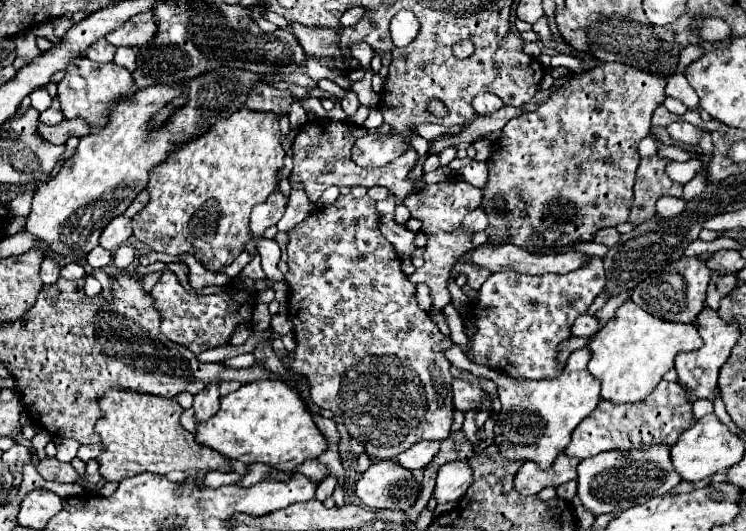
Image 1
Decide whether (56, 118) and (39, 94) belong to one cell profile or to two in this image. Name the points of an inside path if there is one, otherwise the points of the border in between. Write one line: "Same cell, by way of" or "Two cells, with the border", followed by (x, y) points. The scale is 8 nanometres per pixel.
Two cells, with the border (39, 113), (43, 112), (44, 110), (47, 110), (51, 106), (53, 99)

